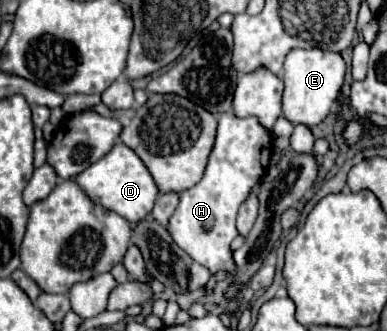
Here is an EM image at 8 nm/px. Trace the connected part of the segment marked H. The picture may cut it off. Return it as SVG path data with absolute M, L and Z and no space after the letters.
M231 110L225 112L219 118L217 140L203 178L197 182L197 186L181 192L179 206L173 218L169 218L167 230L173 242L177 242L181 250L185 250L195 262L207 266L211 272L233 272L235 268L229 248L233 242L233 222L239 206L263 180L265 168L261 164L261 152L269 146L271 134L257 122L257 118L237 118Z

